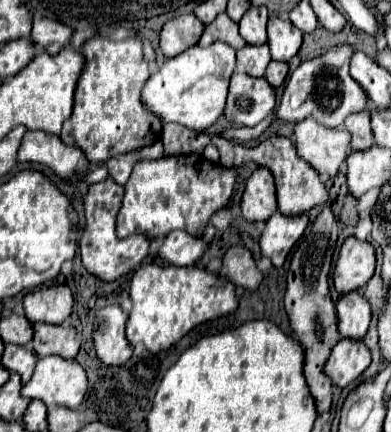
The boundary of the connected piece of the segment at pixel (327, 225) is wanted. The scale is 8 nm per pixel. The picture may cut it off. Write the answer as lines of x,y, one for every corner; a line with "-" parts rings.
324,209
316,221
312,223
310,231
304,235
300,241
298,249
294,251
290,259
290,271
288,271
288,289
284,295
284,305
286,313
292,325
292,331
296,333
298,341
306,349
306,361
304,361
304,373
306,381
310,385
310,393
316,399
318,413
328,411
332,403
332,383
330,377
324,373
324,365
328,361
330,349
340,341
338,333
338,315
334,301
328,291
328,273
330,273
330,263
332,255
336,249
336,239
340,235
340,227
336,217
332,215
330,209

